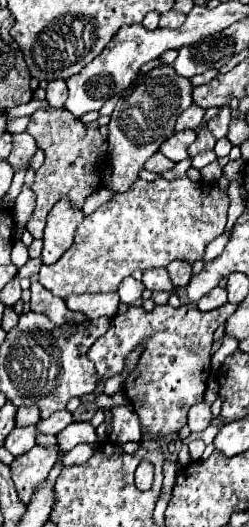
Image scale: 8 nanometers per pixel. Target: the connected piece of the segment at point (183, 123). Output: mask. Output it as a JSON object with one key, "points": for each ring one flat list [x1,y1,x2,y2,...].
{"points":[[191,105,187,111,183,111,183,115,179,115,177,123,175,123,175,129,173,133,179,133,179,131,185,131,185,129,199,129,199,125,203,123,203,109,197,107,197,105]]}

